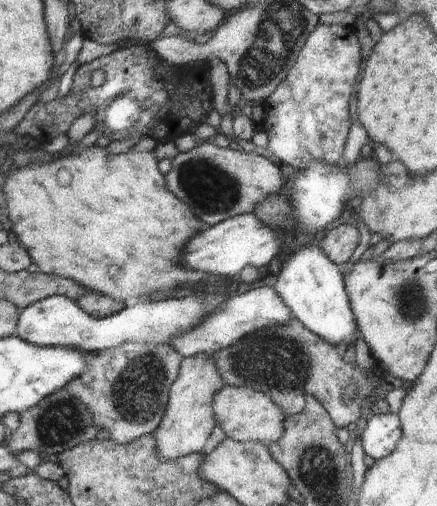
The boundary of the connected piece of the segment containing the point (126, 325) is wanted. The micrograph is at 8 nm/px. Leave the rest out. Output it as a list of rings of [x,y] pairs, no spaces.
[[[189,294],[157,301],[133,301],[120,312],[105,318],[93,318],[86,314],[75,300],[63,295],[53,295],[20,310],[16,335],[24,341],[40,347],[80,348],[97,352],[113,348],[124,342],[144,344],[168,344],[168,340],[184,336],[200,327],[216,308],[220,308],[229,294]]]

